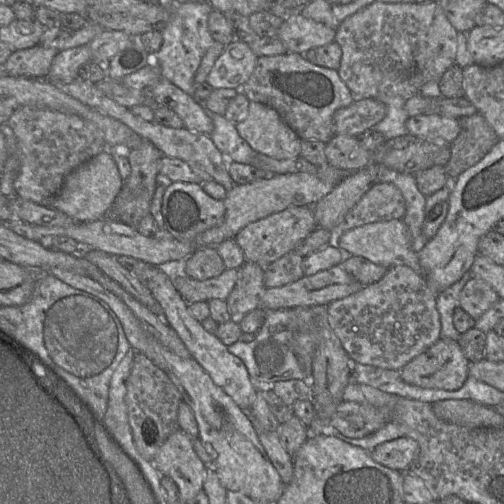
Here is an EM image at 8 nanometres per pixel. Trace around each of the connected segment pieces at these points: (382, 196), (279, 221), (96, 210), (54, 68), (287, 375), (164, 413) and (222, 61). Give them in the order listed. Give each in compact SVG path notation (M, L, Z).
M390 183L374 184L334 228L333 235L341 235L370 223L402 219L406 203L401 192Z
M290 207L248 224L237 233L234 239L242 249L245 261L256 263L265 269L274 261L293 251L316 228L317 224L311 207Z
M109 149L94 156L73 170L66 178L58 194L48 203L74 221L90 222L102 219L121 190L123 180Z
M88 45L62 50L55 55L51 68L44 79L52 83L70 83L77 79L79 67L92 61Z
M294 309L266 310L264 322L255 334L253 341L249 343L237 341L228 346L228 351L243 361L257 391L272 390L273 385L280 381L305 380L307 378L291 349L291 340L295 329L296 314Z
M135 353L132 370L127 380L126 405L133 440L139 453L152 461L164 442L178 431L178 407L182 395L164 370L147 356Z
M232 41L225 46L209 72L206 83L213 89L239 90L251 76L258 57L248 44Z

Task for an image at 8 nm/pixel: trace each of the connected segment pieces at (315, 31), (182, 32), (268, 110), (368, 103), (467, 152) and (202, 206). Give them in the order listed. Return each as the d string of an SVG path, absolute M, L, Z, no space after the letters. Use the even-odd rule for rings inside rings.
M299 11L288 12L278 31L287 53L304 54L335 40L335 30L312 19L304 17Z
M190 1L169 3L172 15L162 29L162 45L157 53L148 56L147 64L157 63L161 75L182 91L193 97L195 85L193 75L206 51L215 40L208 29L208 17L212 7L207 2Z
M250 101L244 116L235 122L239 136L257 153L276 160L300 157L300 138L273 108Z
M363 99L337 110L332 125L335 135L357 136L373 128L386 115L385 105L376 99Z
M479 113L458 120L460 132L449 144L450 158L445 165L447 175L452 181L477 164L499 140Z
M172 182L167 185L164 192L161 214L164 227L171 236L180 241L189 241L222 223L225 217L225 204L224 200L210 197L200 184Z

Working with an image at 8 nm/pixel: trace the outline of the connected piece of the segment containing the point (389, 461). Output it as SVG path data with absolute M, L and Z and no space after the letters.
M408 437L384 442L370 451L374 461L402 473L410 470L417 461L419 453L418 443Z

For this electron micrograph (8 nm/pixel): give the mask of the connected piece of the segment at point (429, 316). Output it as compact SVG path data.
M406 265L388 268L378 282L357 293L327 305L329 324L350 359L356 363L383 369L401 370L441 338L441 324L436 308L436 295L428 287L424 275Z

